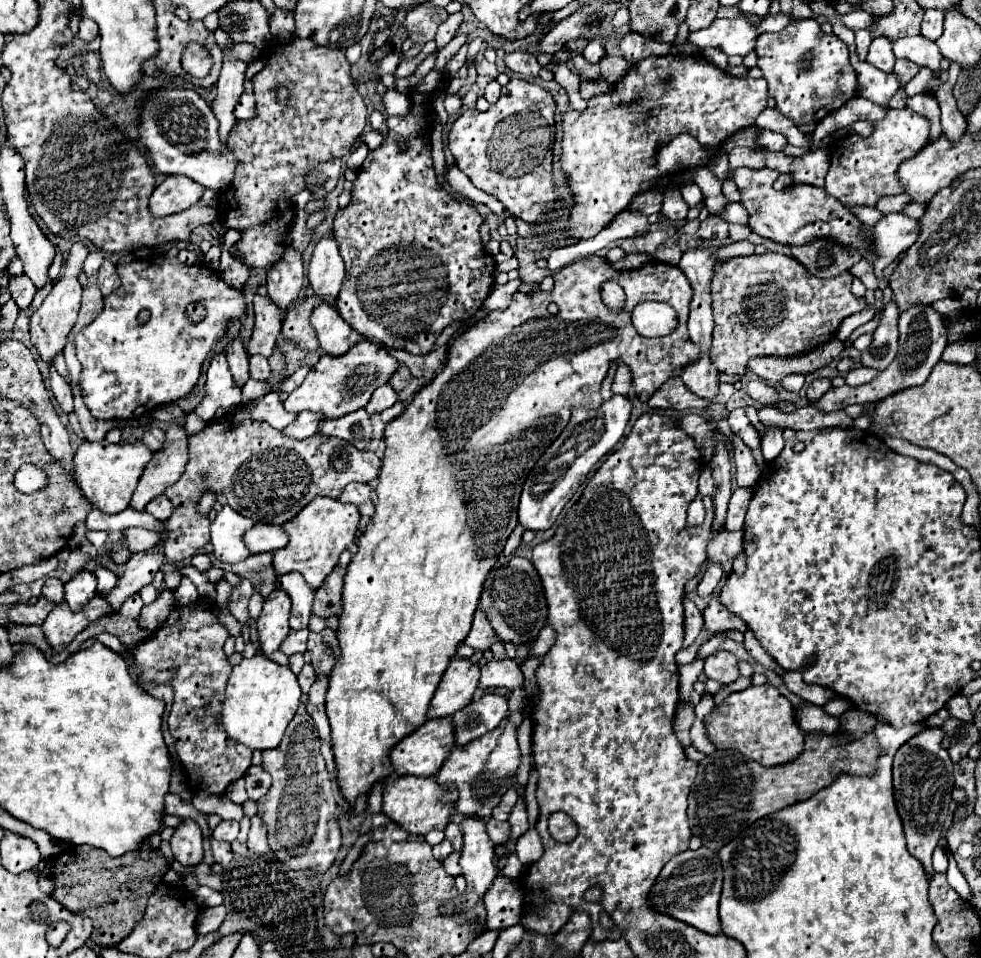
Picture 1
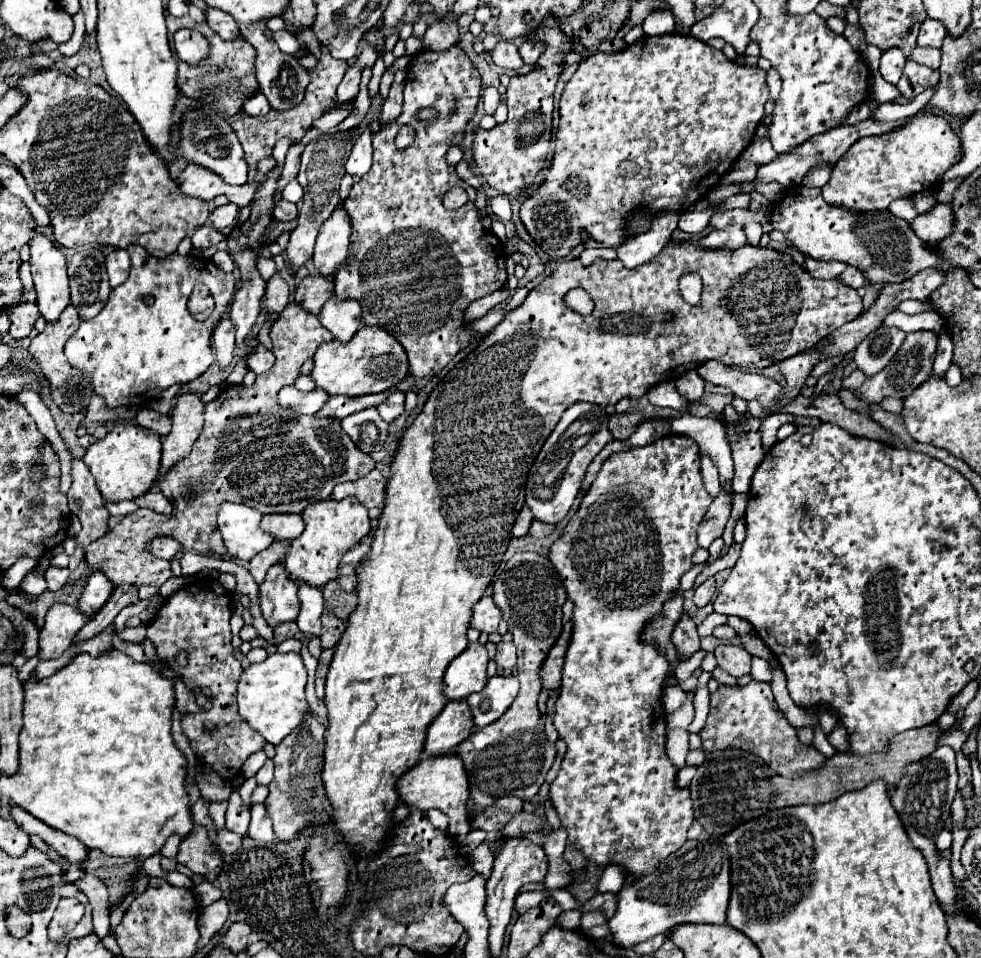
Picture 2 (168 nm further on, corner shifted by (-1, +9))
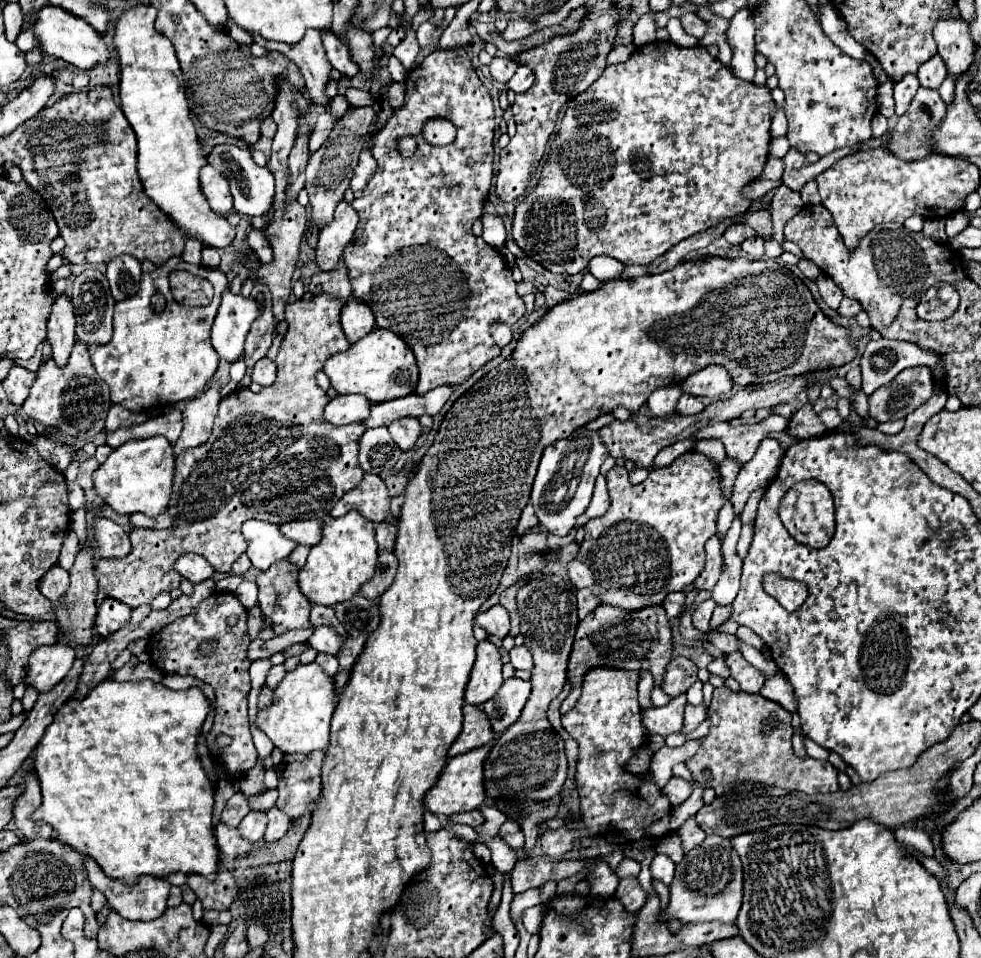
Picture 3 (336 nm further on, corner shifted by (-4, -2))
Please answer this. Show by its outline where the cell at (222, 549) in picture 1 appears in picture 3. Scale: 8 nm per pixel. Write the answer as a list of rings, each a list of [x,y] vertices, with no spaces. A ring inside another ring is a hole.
[[[255,519],[243,523],[243,537],[247,541],[245,553],[259,571],[267,571],[275,561],[285,559],[297,545],[295,541],[283,537],[277,525]]]

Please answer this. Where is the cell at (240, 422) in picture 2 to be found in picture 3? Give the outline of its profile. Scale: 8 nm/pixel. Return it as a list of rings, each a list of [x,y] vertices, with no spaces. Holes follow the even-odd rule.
[[[313,297],[311,301],[305,301],[305,299],[297,299],[293,303],[289,303],[285,307],[285,321],[289,323],[289,331],[287,335],[283,337],[281,341],[281,347],[279,347],[279,353],[277,353],[277,379],[273,385],[269,387],[263,387],[259,393],[253,393],[251,389],[235,389],[231,395],[223,397],[221,403],[219,403],[219,413],[215,417],[215,425],[213,425],[213,431],[211,431],[211,437],[199,445],[199,447],[193,447],[193,449],[187,449],[183,451],[177,459],[175,459],[175,475],[173,475],[173,493],[171,493],[171,503],[169,503],[169,513],[173,517],[173,527],[169,529],[139,529],[139,527],[133,527],[129,531],[129,541],[131,541],[131,553],[123,559],[99,559],[97,565],[95,565],[95,575],[97,575],[97,581],[99,581],[99,591],[97,591],[97,605],[101,605],[101,601],[105,597],[113,597],[125,605],[129,605],[131,609],[143,605],[143,603],[151,603],[151,599],[159,593],[159,591],[171,591],[171,589],[177,589],[179,587],[179,581],[181,581],[181,575],[175,573],[173,569],[173,563],[179,555],[183,553],[197,553],[197,555],[203,555],[211,567],[215,567],[215,571],[221,571],[221,573],[227,573],[231,571],[231,565],[235,563],[235,559],[245,553],[247,549],[247,543],[241,535],[241,523],[247,521],[247,519],[259,519],[259,521],[267,521],[267,523],[275,523],[275,525],[281,525],[281,523],[287,523],[287,521],[305,521],[305,519],[325,519],[331,511],[331,507],[351,489],[355,489],[365,471],[359,467],[359,461],[357,461],[357,441],[361,437],[361,433],[365,431],[365,427],[361,423],[351,423],[351,425],[341,425],[341,427],[335,427],[331,423],[325,423],[323,419],[323,407],[327,405],[329,397],[325,395],[325,391],[321,391],[315,383],[315,373],[319,369],[323,369],[323,363],[327,361],[327,357],[335,355],[335,353],[341,353],[341,351],[347,351],[349,343],[341,331],[341,325],[339,325],[339,313],[341,313],[341,307],[343,303],[339,303],[337,299],[331,299],[331,297]]]

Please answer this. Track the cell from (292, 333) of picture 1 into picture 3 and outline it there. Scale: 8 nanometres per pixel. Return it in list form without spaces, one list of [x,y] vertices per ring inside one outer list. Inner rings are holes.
[[[343,261],[333,271],[327,271],[327,273],[317,269],[315,275],[311,277],[309,293],[311,295],[331,295],[331,297],[347,303],[351,297],[351,285],[349,285],[347,269],[345,269]]]

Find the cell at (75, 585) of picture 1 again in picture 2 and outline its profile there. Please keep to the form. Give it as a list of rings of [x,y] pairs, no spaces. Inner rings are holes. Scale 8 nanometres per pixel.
[[[94,572],[92,576],[88,576],[88,584],[84,586],[84,592],[78,604],[80,612],[92,618],[108,602],[108,598],[112,596],[112,590],[114,590],[114,584],[102,572]]]

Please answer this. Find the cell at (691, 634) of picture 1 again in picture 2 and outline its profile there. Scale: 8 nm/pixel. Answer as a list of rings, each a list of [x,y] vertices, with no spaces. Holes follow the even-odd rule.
[[[686,614],[680,618],[680,624],[676,624],[676,632],[672,632],[672,642],[678,650],[678,660],[688,660],[694,652],[700,650],[696,624]]]

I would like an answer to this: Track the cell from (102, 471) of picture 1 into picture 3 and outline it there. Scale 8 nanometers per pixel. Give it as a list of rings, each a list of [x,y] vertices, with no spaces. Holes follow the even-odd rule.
[[[165,437],[133,439],[113,449],[107,461],[93,471],[93,485],[105,505],[109,505],[119,515],[131,515],[141,511],[149,517],[157,517],[169,505],[173,465],[173,447]]]

